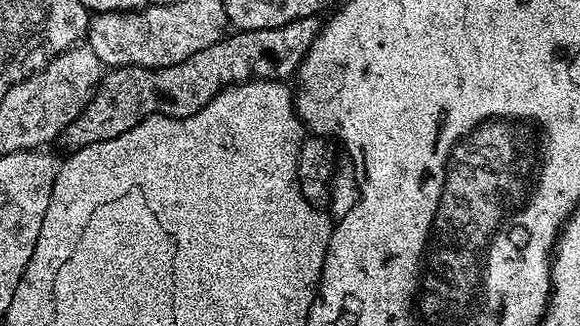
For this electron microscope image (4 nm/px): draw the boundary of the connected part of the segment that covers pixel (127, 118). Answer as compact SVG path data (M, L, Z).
M319 16L303 17L288 25L262 31L236 31L218 43L190 55L177 65L147 69L131 65L105 72L100 88L92 101L75 117L62 134L68 151L85 149L106 139L114 139L133 129L147 117L189 117L198 115L208 103L229 85L240 85L253 79L287 82L297 76L314 39L319 35L322 21Z

